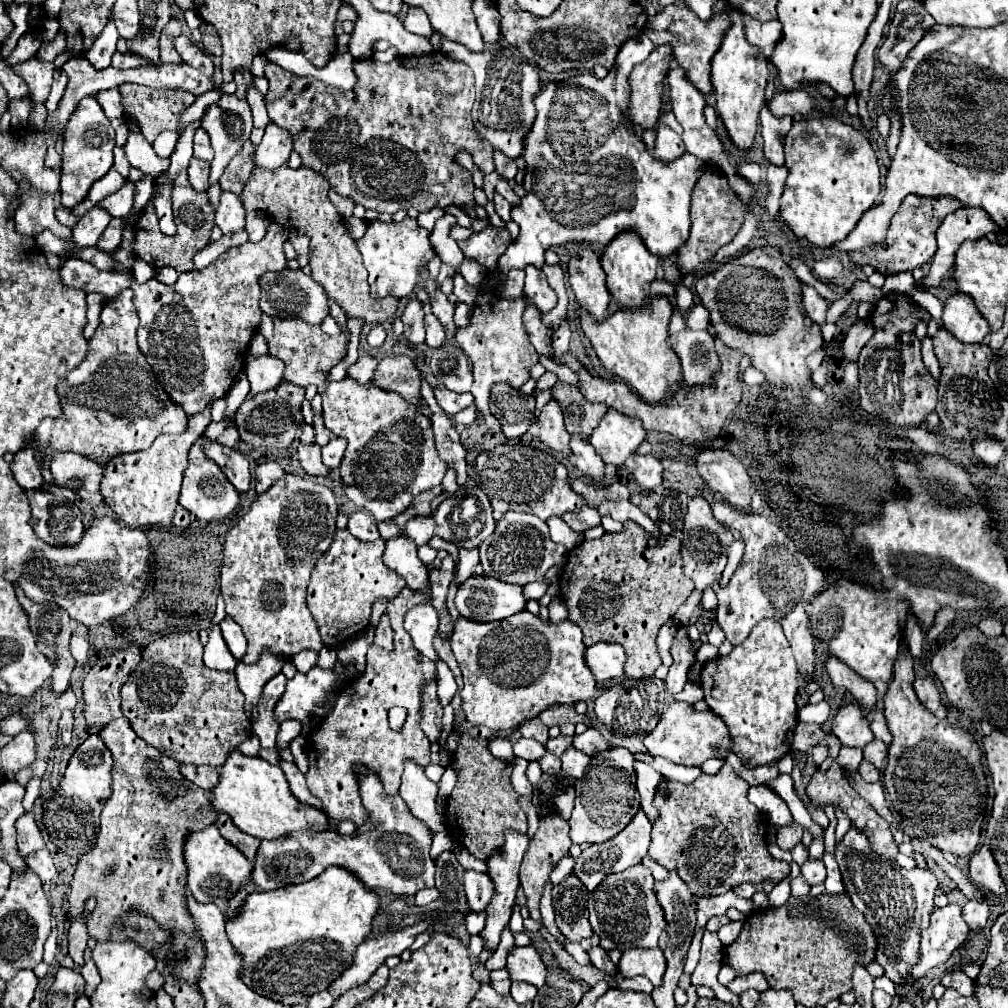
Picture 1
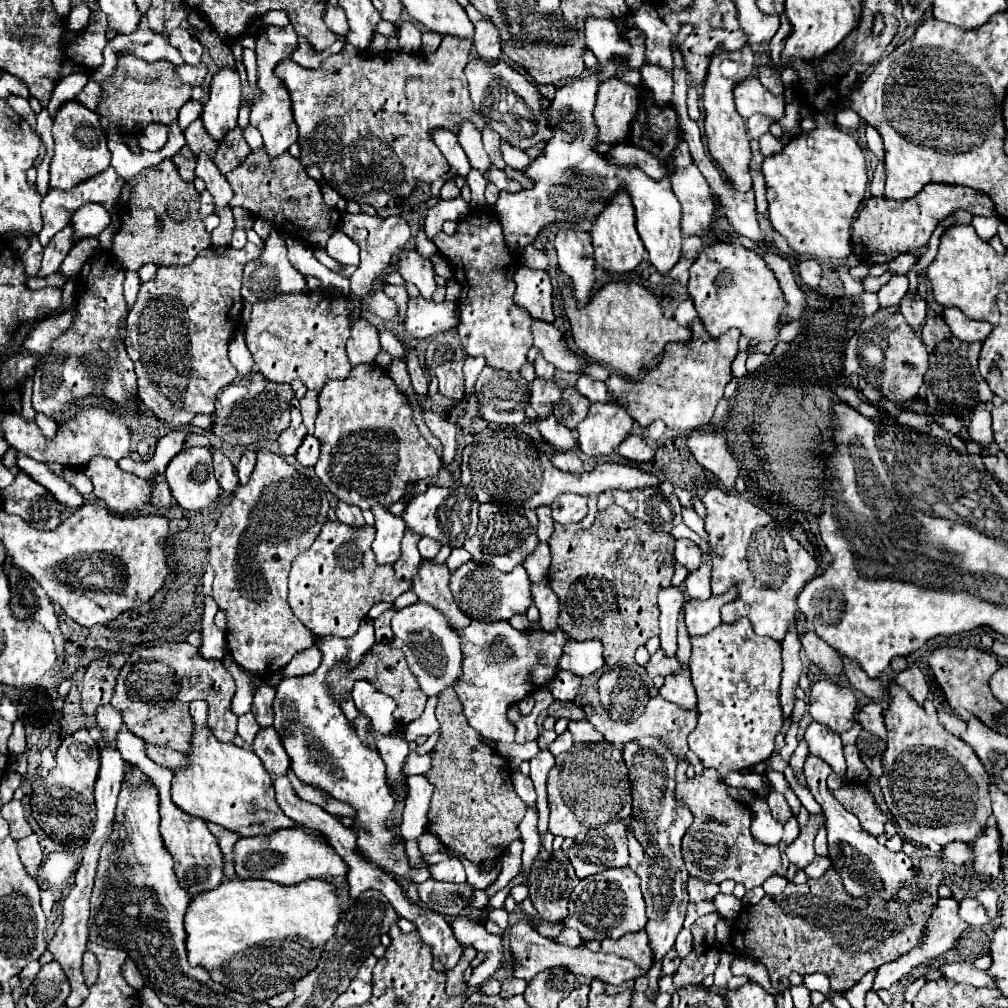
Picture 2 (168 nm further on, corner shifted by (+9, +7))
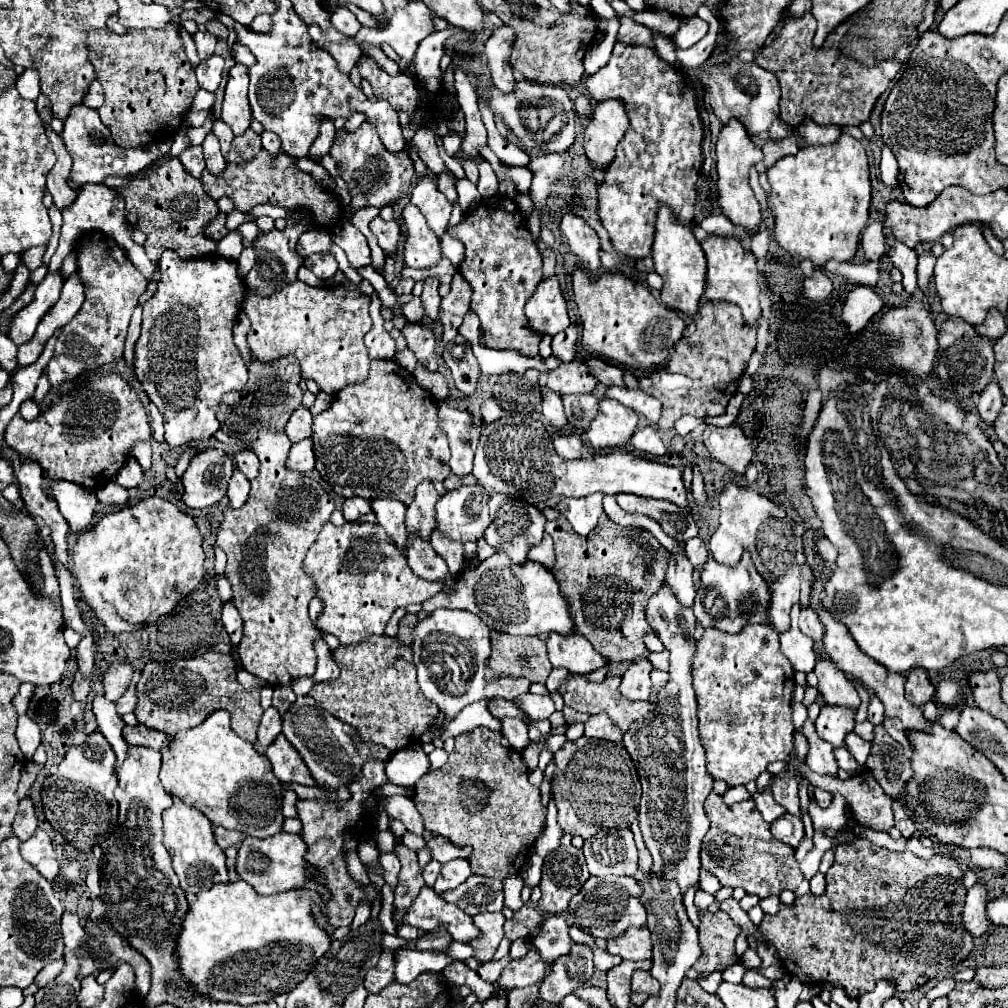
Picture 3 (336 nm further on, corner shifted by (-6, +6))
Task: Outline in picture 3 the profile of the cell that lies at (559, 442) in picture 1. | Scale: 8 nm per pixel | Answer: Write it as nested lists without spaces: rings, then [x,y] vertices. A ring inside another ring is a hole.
[[[578,360],[568,362],[568,364],[560,364],[556,370],[552,370],[548,374],[548,382],[546,382],[546,386],[552,392],[562,394],[562,396],[592,392],[596,384],[598,384],[598,380],[592,374],[588,374],[586,366]]]

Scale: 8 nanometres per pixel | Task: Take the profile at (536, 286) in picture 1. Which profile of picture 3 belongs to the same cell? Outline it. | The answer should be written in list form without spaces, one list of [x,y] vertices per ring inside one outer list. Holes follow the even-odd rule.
[[[556,276],[544,278],[532,298],[526,302],[526,316],[534,330],[546,332],[550,336],[566,330],[570,326],[568,310],[560,284]]]

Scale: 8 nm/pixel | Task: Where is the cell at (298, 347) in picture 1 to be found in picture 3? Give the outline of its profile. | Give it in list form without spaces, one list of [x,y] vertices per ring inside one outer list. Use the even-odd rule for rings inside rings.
[[[300,280],[288,284],[280,292],[274,292],[270,298],[262,296],[248,296],[244,302],[244,312],[250,318],[252,326],[248,332],[248,344],[252,354],[262,362],[274,362],[282,356],[294,354],[302,368],[304,380],[314,380],[322,392],[334,396],[344,386],[364,382],[370,368],[368,350],[364,346],[364,334],[372,328],[372,320],[368,314],[370,298],[360,290],[348,290],[344,286],[326,286],[326,288],[312,288]]]

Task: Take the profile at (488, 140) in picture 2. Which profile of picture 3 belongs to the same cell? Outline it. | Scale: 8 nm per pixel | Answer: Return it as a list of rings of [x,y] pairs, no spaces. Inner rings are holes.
[[[480,100],[480,112],[482,112],[482,122],[488,130],[488,146],[496,152],[496,156],[504,162],[504,164],[510,164],[510,166],[526,166],[530,156],[516,144],[510,144],[496,128],[494,124],[494,116],[492,116],[492,110],[488,108],[486,100]]]

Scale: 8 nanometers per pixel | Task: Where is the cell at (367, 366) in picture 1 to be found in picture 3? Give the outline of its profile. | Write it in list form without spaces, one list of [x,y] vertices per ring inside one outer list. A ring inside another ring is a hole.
[[[374,292],[374,294],[372,294],[372,304],[370,304],[370,316],[372,316],[374,326],[372,326],[372,330],[366,334],[364,344],[366,344],[368,354],[370,354],[372,360],[380,360],[380,358],[390,360],[390,358],[394,356],[396,348],[394,348],[394,338],[392,338],[390,332],[386,332],[386,328],[384,328],[384,320],[382,320],[382,316],[380,316],[380,306],[382,306],[382,302],[380,302],[378,294]]]

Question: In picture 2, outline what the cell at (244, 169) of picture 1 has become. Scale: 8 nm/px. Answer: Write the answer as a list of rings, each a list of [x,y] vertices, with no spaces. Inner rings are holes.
[[[235,127],[219,143],[219,149],[217,149],[213,161],[215,161],[217,169],[225,175],[225,173],[233,171],[237,165],[241,165],[245,161],[245,157],[249,155],[249,151],[251,151],[251,147],[247,145],[247,141],[243,137],[241,127]]]

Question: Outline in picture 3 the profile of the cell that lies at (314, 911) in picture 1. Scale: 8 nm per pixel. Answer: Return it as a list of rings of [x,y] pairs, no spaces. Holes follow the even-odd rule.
[[[244,880],[216,884],[210,890],[200,892],[196,902],[190,902],[176,950],[180,958],[180,970],[186,980],[198,986],[200,994],[208,994],[210,998],[222,1002],[248,1006],[288,994],[314,970],[320,956],[324,956],[332,944],[332,936],[314,920],[312,908],[318,904],[322,904],[322,894],[316,890],[302,888],[288,890],[288,894],[260,896]]]

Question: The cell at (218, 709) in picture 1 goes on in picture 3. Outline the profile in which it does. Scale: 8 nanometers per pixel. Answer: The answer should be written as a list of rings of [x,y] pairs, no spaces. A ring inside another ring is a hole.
[[[206,652],[196,658],[178,658],[172,662],[148,662],[136,684],[136,718],[152,730],[164,732],[168,738],[180,730],[198,726],[210,712],[224,708],[232,714],[232,730],[246,742],[256,742],[256,726],[260,726],[262,708],[260,692],[244,690],[236,680],[236,666],[230,654]]]

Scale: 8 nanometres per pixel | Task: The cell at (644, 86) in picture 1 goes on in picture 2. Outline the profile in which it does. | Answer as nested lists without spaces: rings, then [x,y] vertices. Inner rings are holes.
[[[615,77],[603,81],[597,91],[597,101],[593,109],[593,119],[597,125],[597,141],[599,143],[623,143],[629,135],[629,121],[633,119],[633,109],[637,109],[637,89],[629,85],[621,85]]]

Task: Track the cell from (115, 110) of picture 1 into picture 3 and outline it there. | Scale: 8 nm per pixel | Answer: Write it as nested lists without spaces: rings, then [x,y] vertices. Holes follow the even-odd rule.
[[[98,80],[92,82],[88,94],[84,96],[84,104],[86,104],[88,108],[96,108],[96,110],[104,104],[104,90],[102,90],[102,84],[100,84]]]

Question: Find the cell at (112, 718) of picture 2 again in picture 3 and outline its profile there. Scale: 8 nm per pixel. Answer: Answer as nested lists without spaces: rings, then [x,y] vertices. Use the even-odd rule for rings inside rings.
[[[132,682],[128,686],[128,690],[122,694],[122,698],[116,702],[116,712],[120,716],[124,716],[128,712],[134,712],[134,706],[136,706],[136,684]]]

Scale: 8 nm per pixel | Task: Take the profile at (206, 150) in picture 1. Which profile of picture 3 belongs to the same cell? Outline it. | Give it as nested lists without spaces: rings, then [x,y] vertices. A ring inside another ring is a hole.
[[[216,118],[216,120],[214,120],[214,126],[212,126],[212,134],[220,140],[222,154],[226,156],[226,154],[228,154],[228,150],[230,150],[230,142],[232,142],[232,138],[234,138],[234,134],[232,134],[230,126],[228,126],[228,124],[224,124],[220,118]]]

